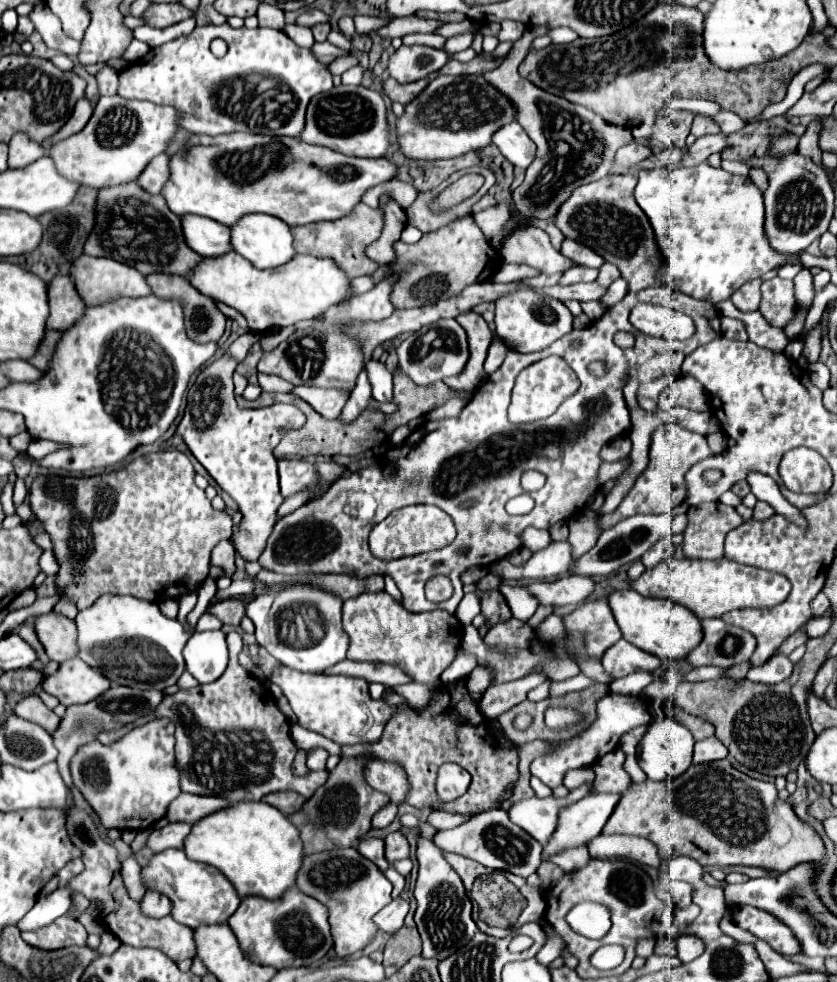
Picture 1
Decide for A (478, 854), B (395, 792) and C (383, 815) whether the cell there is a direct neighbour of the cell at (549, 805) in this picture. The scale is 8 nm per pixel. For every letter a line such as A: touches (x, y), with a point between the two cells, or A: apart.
A: touches (511, 820)
B: apart
C: apart

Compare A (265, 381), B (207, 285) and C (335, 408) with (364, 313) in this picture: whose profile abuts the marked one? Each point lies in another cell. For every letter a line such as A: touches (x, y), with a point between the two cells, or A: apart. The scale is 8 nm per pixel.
A: touches (278, 376)
B: touches (330, 305)
C: touches (322, 387)

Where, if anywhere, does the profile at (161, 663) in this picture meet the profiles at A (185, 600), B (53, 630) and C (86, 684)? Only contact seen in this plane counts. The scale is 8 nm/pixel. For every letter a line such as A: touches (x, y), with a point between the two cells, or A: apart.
A: touches (182, 625)
B: touches (75, 638)
C: touches (95, 669)

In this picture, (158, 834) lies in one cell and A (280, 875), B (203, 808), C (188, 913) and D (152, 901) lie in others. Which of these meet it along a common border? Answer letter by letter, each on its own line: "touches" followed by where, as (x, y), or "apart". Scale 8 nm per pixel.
A: touches (185, 836)
B: touches (181, 822)
C: touches (167, 848)
D: apart

